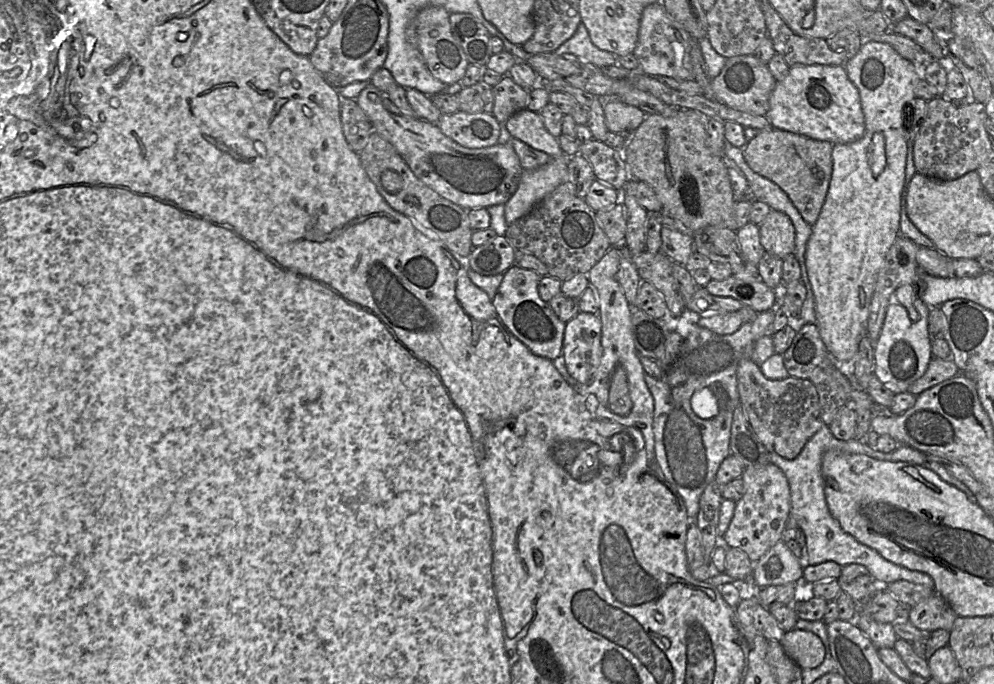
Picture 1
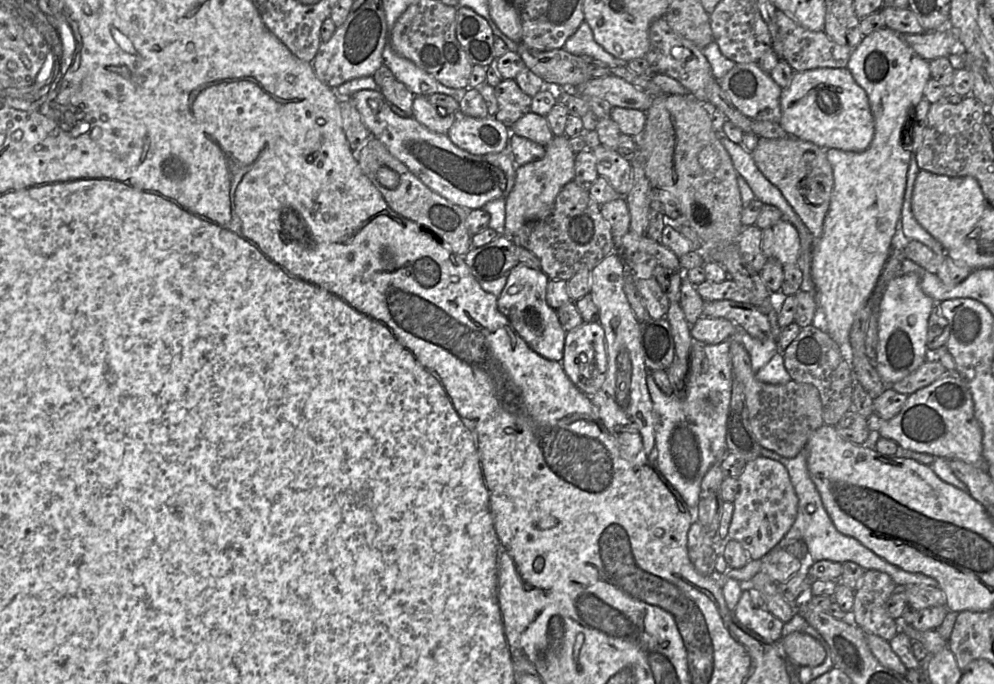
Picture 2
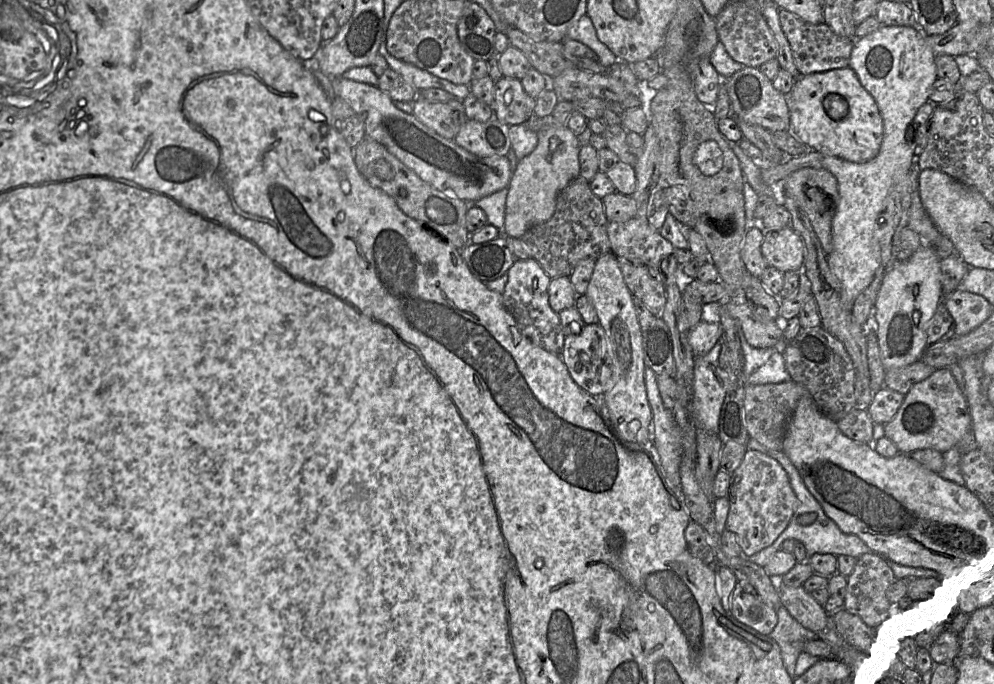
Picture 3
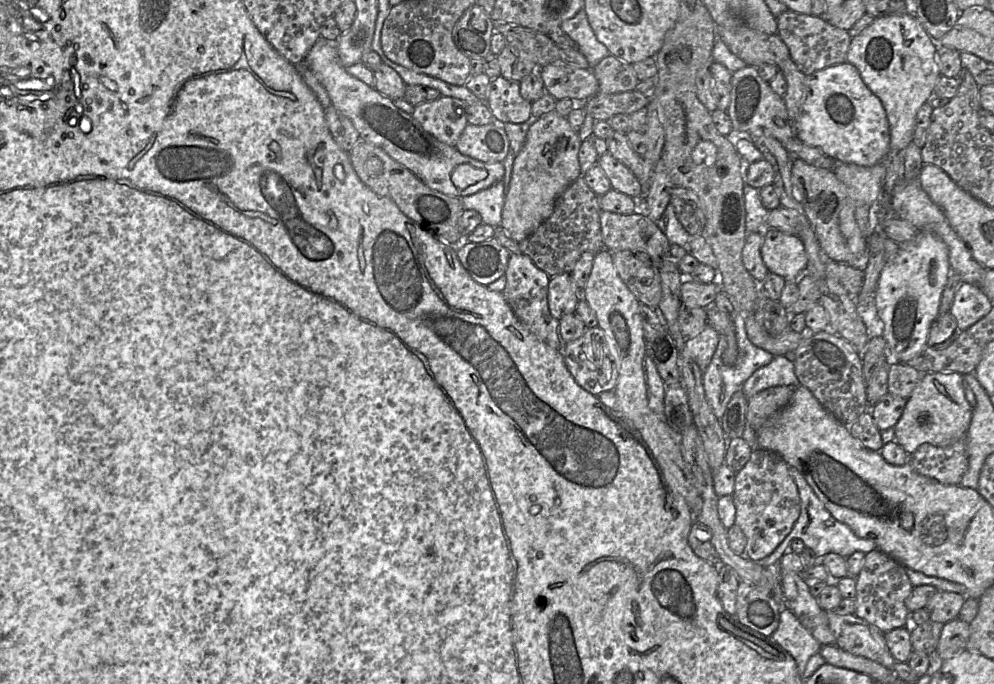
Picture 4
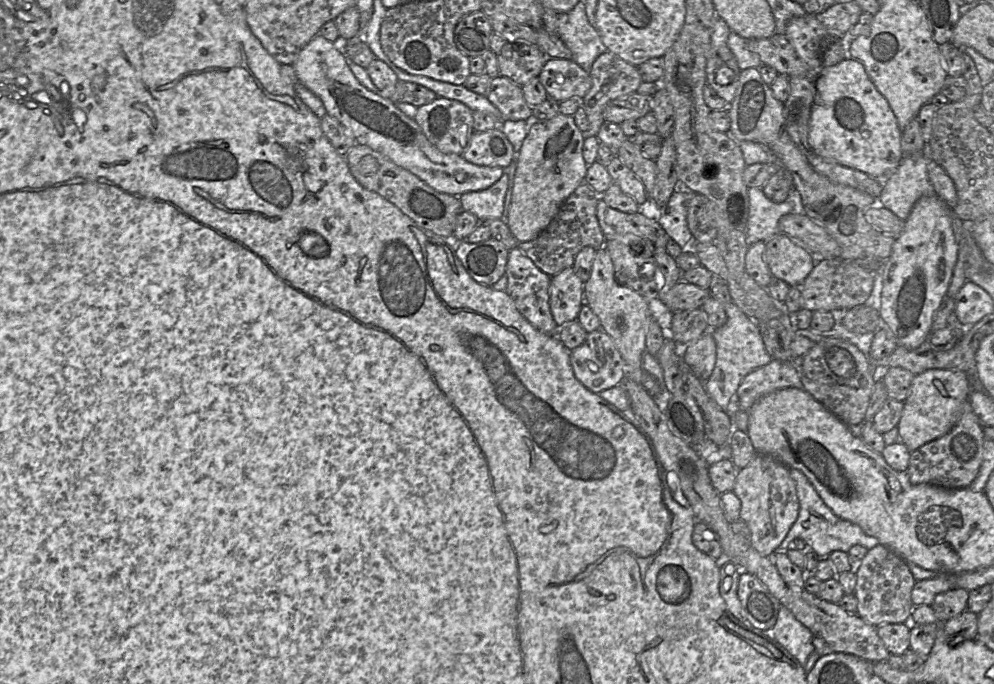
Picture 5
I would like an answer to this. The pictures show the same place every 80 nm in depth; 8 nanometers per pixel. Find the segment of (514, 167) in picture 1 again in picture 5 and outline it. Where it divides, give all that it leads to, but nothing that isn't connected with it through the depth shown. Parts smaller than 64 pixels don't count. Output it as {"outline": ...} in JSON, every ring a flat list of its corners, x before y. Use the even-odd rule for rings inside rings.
{"outline":[[318,34,299,52,292,66,298,80,321,99,328,115,336,118,350,130,356,144,368,146,381,153,396,165,416,175,435,190,459,197,466,192,489,188,504,174,504,168,478,166,465,160,462,155,441,152,427,139,414,118,405,115,390,99,370,91,359,82,349,67,349,61,344,51,337,42,328,41]]}

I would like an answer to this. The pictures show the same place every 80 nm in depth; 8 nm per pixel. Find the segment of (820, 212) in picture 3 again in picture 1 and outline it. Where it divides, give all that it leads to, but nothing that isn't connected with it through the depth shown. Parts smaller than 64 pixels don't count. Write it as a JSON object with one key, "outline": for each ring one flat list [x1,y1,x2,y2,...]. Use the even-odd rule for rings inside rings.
{"outline":[[766,128,742,148,746,163,757,174,778,185,789,197,806,223,813,226,824,204,832,174,832,146,828,141,811,139,778,128]]}

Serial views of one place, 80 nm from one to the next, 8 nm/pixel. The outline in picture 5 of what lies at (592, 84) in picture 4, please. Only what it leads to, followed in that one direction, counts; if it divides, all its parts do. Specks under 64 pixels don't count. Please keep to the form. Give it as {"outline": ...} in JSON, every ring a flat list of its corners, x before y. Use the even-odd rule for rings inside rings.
{"outline":[[548,59,539,75,548,96,558,102,581,97,591,88,591,77,571,59]]}

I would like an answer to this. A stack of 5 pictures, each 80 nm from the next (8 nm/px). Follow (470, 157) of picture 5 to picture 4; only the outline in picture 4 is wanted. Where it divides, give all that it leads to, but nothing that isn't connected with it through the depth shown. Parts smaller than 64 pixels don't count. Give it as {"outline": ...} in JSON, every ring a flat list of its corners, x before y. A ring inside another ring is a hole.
{"outline":[[498,121,482,126,468,123,455,147,462,155,482,162,503,162,510,150,504,124]]}

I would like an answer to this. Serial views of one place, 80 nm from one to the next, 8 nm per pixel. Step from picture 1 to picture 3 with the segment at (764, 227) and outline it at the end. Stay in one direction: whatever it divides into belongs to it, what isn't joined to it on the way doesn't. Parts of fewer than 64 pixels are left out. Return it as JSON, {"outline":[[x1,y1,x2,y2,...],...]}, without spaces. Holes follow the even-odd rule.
{"outline":[[791,226,781,230,764,230,761,252,768,266,784,274,803,270,805,246,800,235]]}

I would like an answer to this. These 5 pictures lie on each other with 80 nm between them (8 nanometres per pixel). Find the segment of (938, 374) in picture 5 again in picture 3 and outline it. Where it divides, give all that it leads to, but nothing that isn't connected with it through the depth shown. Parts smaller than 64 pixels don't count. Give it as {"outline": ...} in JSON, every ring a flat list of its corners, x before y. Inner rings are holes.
{"outline":[[947,368,936,370,926,380,914,385,905,395,895,417,883,426,885,437,905,454,923,449,945,453,952,448,963,451,976,448,968,402]]}

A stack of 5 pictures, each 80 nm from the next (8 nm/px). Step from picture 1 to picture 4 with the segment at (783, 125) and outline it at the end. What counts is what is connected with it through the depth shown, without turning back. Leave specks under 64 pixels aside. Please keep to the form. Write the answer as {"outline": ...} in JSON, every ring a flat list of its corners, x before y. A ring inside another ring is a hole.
{"outline":[[851,63,833,65,807,76,808,95,799,118,794,122,795,135,805,144,819,148,825,155,844,163,871,167,883,160,890,149,890,126,885,108,864,83,859,70]]}

